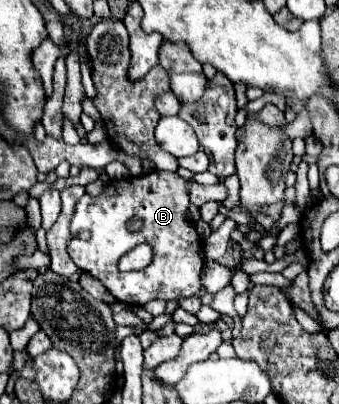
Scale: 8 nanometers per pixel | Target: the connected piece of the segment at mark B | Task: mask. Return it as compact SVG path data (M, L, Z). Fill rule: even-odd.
M150 171L149 174L135 178L123 178L123 180L111 180L105 190L91 198L91 196L83 196L77 202L75 208L75 216L71 220L71 242L67 246L67 252L71 256L71 260L79 266L79 270L95 276L119 302L125 302L129 306L143 306L149 300L161 298L161 300L179 300L185 296L193 296L199 286L201 286L201 272L203 272L203 260L201 260L201 244L199 244L199 236L195 232L195 226L188 221L188 208L190 205L187 184L191 180L185 180L177 174L170 171ZM87 230L91 232L89 240L81 240L77 236L77 232ZM147 242L153 246L153 262L141 270L141 272L121 272L117 268L119 258L129 252L131 248L135 248L137 244Z

